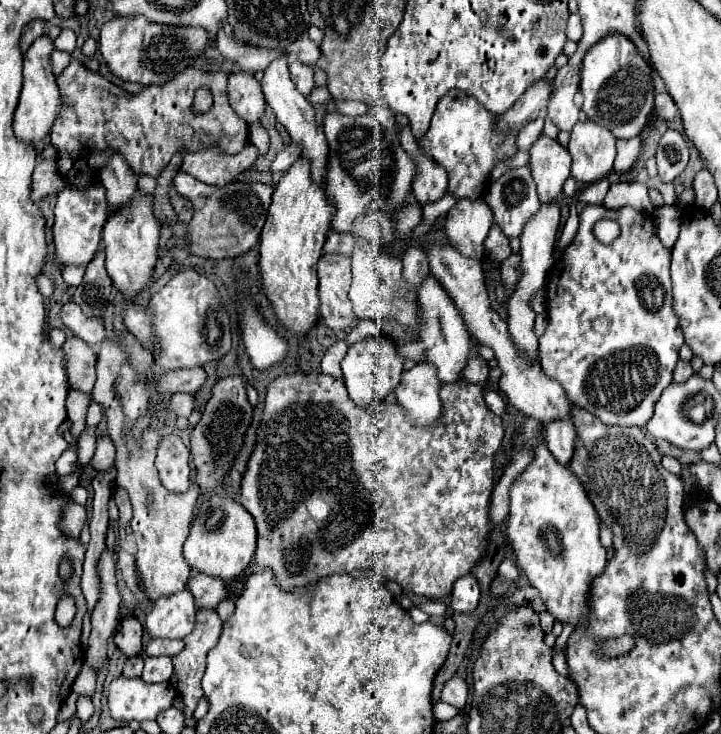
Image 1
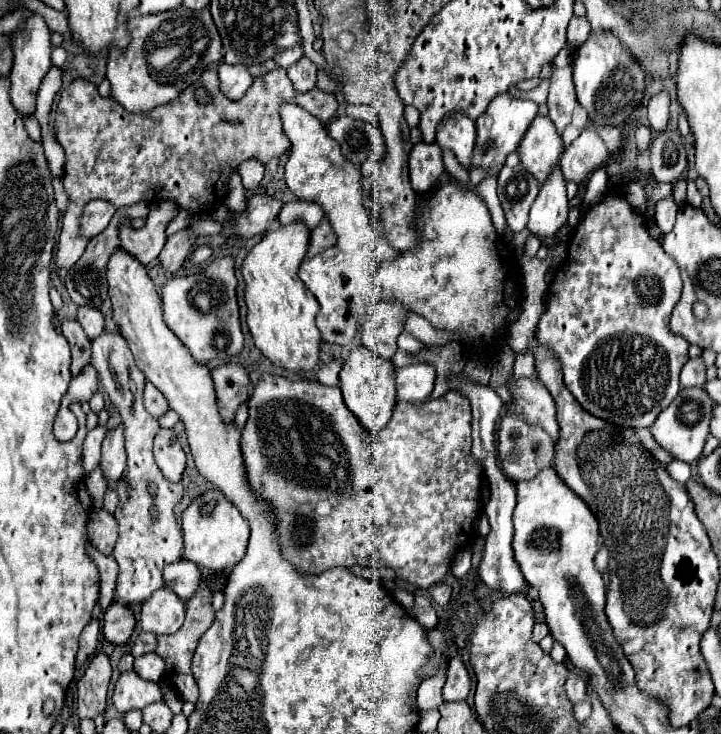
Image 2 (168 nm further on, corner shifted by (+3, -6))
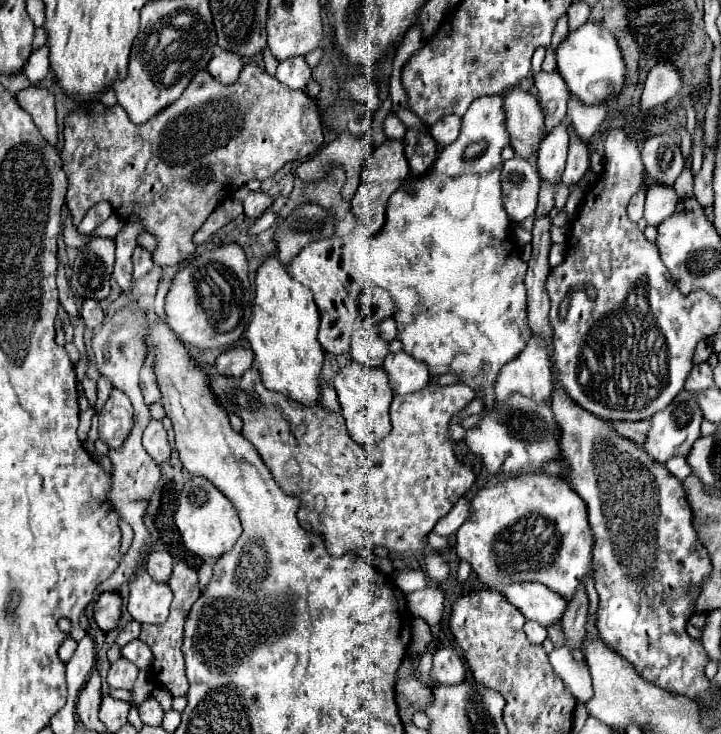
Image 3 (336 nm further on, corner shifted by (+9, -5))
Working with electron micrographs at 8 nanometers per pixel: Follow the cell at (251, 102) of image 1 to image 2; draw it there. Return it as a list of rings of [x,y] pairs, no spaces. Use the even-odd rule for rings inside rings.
[[[219,65],[219,81],[221,81],[221,91],[227,99],[239,101],[245,91],[251,87],[253,77],[243,65]]]

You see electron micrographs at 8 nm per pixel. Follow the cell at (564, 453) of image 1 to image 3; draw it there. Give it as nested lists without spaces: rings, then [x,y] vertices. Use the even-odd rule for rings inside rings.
[[[531,336],[525,350],[521,350],[521,354],[501,370],[495,384],[495,400],[499,404],[505,402],[507,392],[513,390],[535,400],[551,398],[553,366],[549,354],[545,354],[545,346],[541,346],[541,338]]]

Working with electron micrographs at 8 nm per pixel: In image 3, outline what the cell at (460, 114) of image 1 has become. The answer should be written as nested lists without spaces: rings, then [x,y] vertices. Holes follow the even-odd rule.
[[[451,114],[451,116],[445,116],[445,118],[441,118],[441,122],[435,122],[431,126],[431,136],[441,146],[445,146],[445,144],[451,144],[451,142],[457,140],[459,130],[461,130],[461,118],[457,118],[457,116]]]

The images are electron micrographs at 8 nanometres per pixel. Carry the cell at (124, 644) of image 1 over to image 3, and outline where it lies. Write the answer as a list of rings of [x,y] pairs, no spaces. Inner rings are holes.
[[[103,592],[93,606],[93,620],[103,632],[109,632],[117,626],[121,616],[121,596],[117,592]]]

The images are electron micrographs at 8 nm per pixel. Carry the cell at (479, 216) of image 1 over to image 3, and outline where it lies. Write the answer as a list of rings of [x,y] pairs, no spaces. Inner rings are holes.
[[[485,96],[485,98],[477,98],[473,102],[473,106],[469,106],[469,110],[463,114],[461,118],[461,134],[457,138],[457,142],[443,146],[437,162],[431,166],[431,170],[427,170],[425,176],[413,180],[411,184],[403,184],[401,190],[397,190],[393,194],[393,198],[389,198],[387,204],[387,216],[385,216],[385,224],[381,228],[381,232],[377,232],[369,244],[371,244],[371,262],[369,262],[369,276],[371,282],[375,282],[377,286],[389,290],[393,302],[395,302],[395,322],[397,322],[397,338],[403,344],[403,350],[409,352],[413,358],[425,362],[429,366],[429,374],[431,378],[437,378],[441,374],[453,372],[461,378],[463,384],[471,386],[477,394],[483,392],[483,398],[487,398],[485,402],[493,400],[493,386],[497,380],[497,374],[501,372],[501,368],[511,362],[513,358],[517,358],[517,354],[525,348],[525,342],[531,338],[529,334],[529,324],[525,322],[525,306],[527,306],[527,296],[525,296],[525,272],[527,272],[527,264],[521,260],[521,252],[515,252],[515,242],[511,236],[507,236],[509,228],[511,228],[511,220],[507,216],[507,210],[501,202],[501,166],[503,166],[503,158],[501,158],[501,150],[509,144],[509,134],[505,130],[505,112],[503,112],[503,96]]]

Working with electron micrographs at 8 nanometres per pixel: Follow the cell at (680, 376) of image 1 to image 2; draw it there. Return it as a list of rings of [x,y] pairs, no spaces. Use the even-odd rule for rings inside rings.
[[[689,359],[679,375],[681,387],[701,387],[705,383],[705,365],[703,359]]]

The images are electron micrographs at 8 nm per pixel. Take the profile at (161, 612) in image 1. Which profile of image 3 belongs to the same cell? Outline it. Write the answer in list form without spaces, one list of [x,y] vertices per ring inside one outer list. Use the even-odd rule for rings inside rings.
[[[145,568],[137,570],[137,578],[129,582],[127,610],[141,624],[165,622],[169,616],[171,600],[173,600],[173,592],[169,590],[169,584],[155,582]]]

